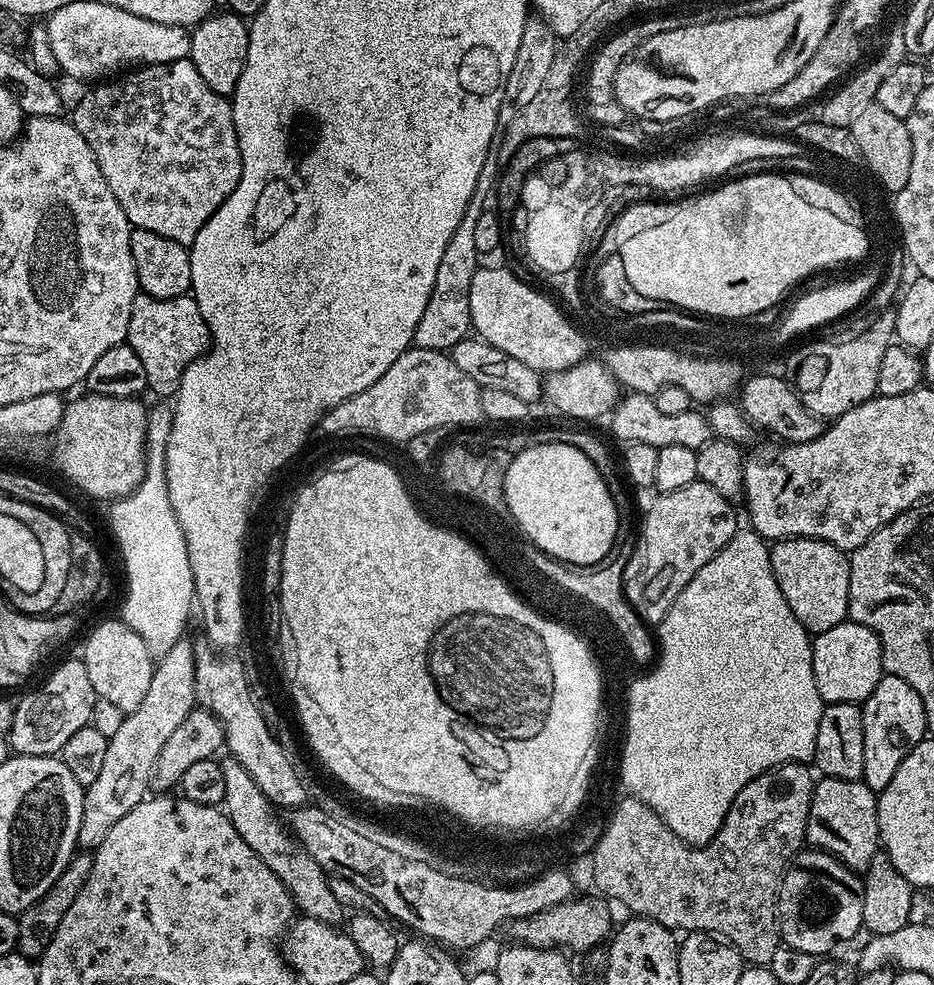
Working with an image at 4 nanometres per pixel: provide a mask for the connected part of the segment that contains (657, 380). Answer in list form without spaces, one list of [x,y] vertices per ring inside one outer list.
[[[622,345],[609,347],[606,363],[614,374],[616,383],[632,392],[654,394],[666,386],[679,386],[690,394],[694,402],[700,400],[704,406],[723,401],[737,391],[742,384],[742,375],[735,359],[711,359],[707,356],[691,356],[676,346],[662,345]]]

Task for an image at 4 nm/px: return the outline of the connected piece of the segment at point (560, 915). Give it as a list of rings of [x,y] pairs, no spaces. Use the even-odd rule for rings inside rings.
[[[573,898],[567,900],[565,904],[548,908],[545,912],[527,916],[525,920],[511,921],[511,939],[535,948],[555,948],[557,950],[567,950],[569,953],[577,952],[577,954],[589,952],[591,948],[599,948],[609,939],[614,928],[612,916],[608,913],[607,906],[603,904],[605,901],[600,900]]]

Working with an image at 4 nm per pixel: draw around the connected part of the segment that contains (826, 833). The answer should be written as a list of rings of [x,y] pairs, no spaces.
[[[824,776],[815,781],[812,805],[808,815],[807,843],[813,849],[829,852],[836,860],[860,874],[868,863],[878,855],[881,847],[876,813],[877,793],[871,792],[863,779],[843,780]]]

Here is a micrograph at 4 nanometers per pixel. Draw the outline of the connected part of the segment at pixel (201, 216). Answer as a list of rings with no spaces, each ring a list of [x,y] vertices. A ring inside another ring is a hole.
[[[191,58],[169,64],[146,64],[89,88],[92,89],[70,112],[70,119],[78,134],[86,138],[86,146],[94,150],[98,170],[102,170],[110,194],[118,198],[122,214],[126,214],[133,228],[171,236],[179,244],[191,245],[205,220],[210,219],[226,198],[230,198],[242,174],[231,99],[206,86]]]

